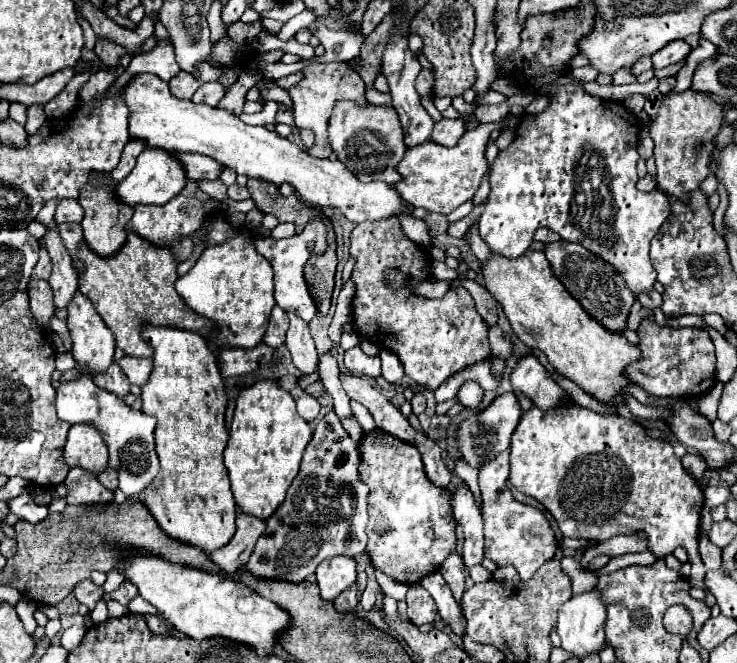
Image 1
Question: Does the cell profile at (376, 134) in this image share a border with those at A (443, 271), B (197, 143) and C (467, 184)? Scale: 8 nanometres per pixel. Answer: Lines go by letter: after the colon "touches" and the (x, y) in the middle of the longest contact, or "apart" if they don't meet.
A: apart
B: touches (358, 178)
C: touches (396, 170)

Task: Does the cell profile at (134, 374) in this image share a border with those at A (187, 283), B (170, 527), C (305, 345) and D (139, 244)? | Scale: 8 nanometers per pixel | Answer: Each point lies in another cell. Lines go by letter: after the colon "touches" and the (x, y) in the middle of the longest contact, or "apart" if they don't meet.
A: apart
B: touches (150, 372)
C: apart
D: touches (138, 356)

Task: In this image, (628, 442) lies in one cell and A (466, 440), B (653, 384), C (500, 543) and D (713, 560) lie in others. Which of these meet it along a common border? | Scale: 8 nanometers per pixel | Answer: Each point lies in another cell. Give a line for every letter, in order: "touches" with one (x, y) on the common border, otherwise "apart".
A: touches (514, 430)
B: apart
C: touches (509, 465)
D: touches (698, 552)

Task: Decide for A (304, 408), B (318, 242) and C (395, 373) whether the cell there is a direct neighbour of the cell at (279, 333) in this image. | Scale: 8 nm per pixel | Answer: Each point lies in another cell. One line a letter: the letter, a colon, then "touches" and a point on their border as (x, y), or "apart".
A: apart
B: touches (282, 308)
C: apart

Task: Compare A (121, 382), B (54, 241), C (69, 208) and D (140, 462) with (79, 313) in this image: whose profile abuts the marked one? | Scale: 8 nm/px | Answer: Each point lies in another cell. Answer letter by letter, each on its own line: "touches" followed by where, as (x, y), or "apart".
A: touches (106, 370)
B: touches (72, 298)
C: apart
D: touches (83, 371)

